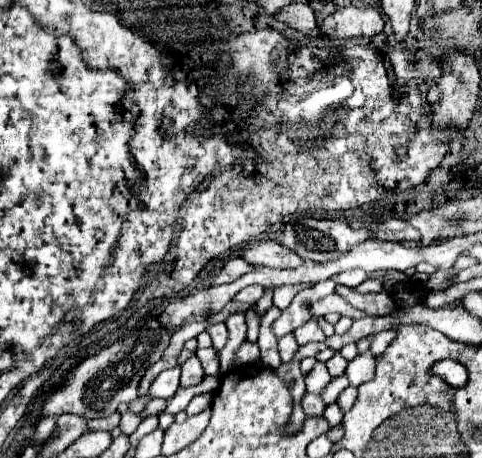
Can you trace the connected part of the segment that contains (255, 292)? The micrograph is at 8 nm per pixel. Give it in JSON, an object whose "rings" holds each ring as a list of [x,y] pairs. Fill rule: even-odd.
{"rings":[[[250,285],[250,287],[244,287],[240,293],[234,295],[234,301],[242,301],[242,303],[256,303],[260,297],[262,297],[264,289],[260,285]]]}

